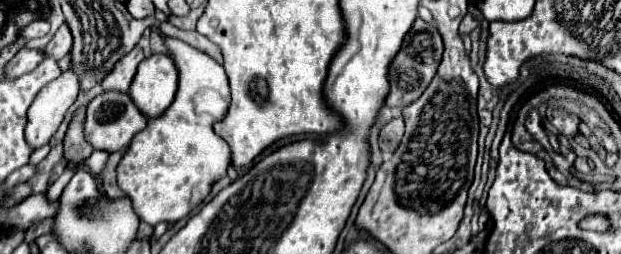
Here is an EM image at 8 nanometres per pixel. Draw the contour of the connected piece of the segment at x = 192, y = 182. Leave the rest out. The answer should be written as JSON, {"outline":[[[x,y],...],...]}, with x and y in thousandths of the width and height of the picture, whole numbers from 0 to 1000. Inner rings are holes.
{"outline":[[[262,146],[262,161],[272,201],[272,224],[279,232],[279,248],[288,280],[285,374],[259,461],[240,469],[237,500],[214,539],[205,602],[198,610],[198,626],[188,650],[188,720],[192,720],[195,752],[214,791],[214,823],[224,846],[224,862],[240,878],[243,894],[250,894],[256,878],[282,878],[282,870],[301,854],[314,815],[320,815],[327,799],[327,783],[337,768],[343,720],[366,689],[366,650],[372,634],[369,571],[362,563],[362,547],[356,547],[353,531],[343,524],[343,484],[353,472],[335,445],[317,449],[312,406],[312,390],[330,362],[335,374],[351,366],[359,394],[369,390],[369,319],[366,319],[366,287],[362,287],[359,256],[353,256],[330,201],[320,201],[291,154]]]}

